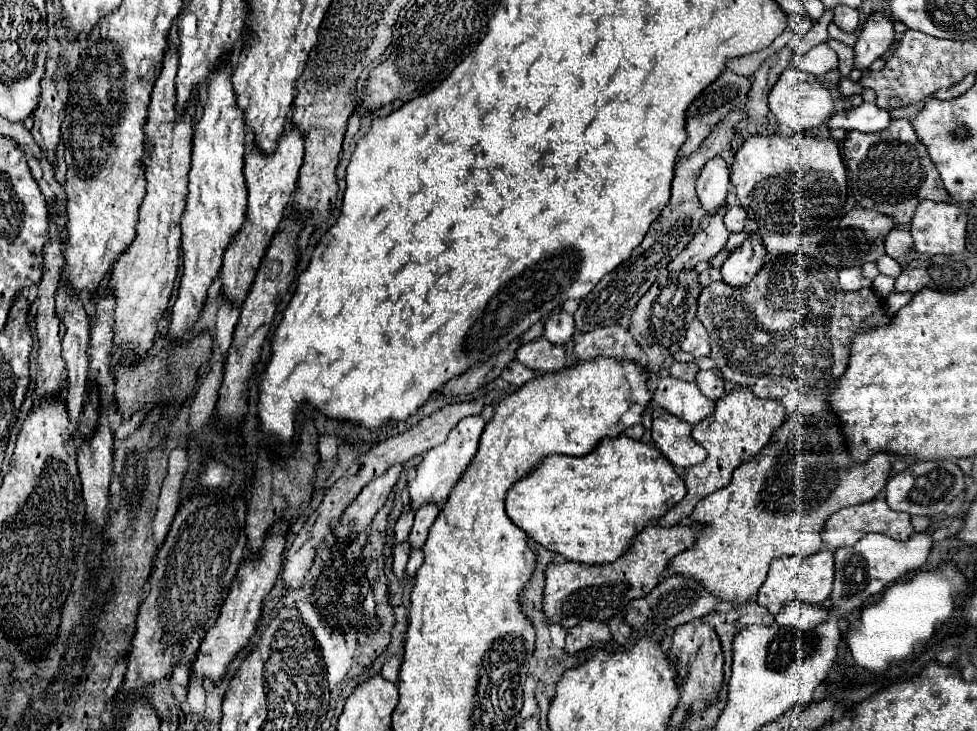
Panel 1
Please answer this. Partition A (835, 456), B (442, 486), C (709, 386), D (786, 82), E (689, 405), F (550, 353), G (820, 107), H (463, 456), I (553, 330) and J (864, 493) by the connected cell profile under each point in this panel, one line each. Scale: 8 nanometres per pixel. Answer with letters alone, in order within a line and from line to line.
A J
B H
C
D G
E
F
I

